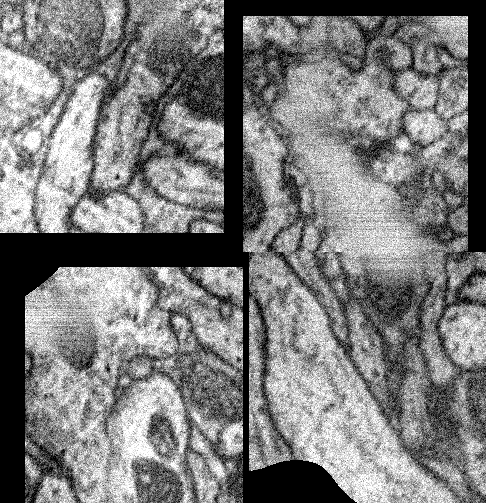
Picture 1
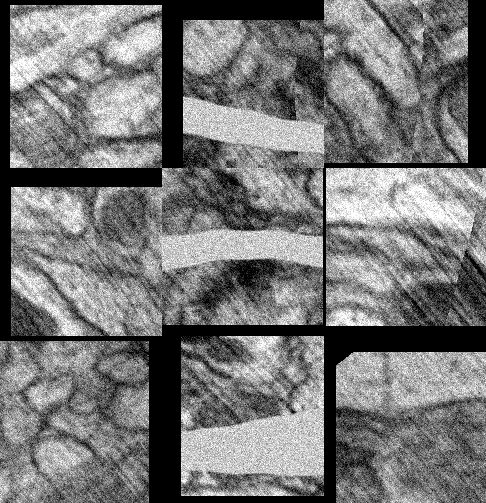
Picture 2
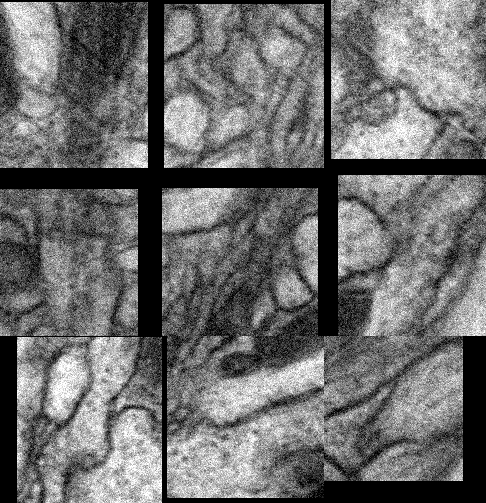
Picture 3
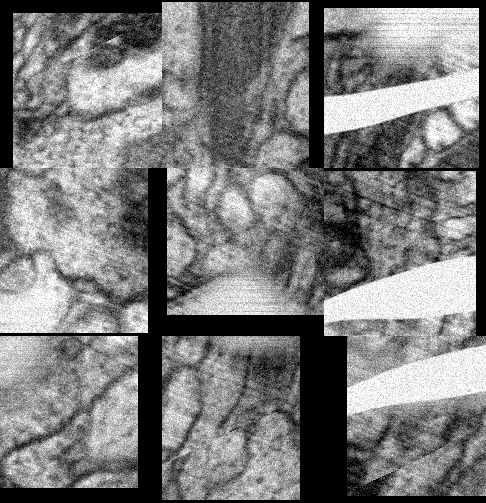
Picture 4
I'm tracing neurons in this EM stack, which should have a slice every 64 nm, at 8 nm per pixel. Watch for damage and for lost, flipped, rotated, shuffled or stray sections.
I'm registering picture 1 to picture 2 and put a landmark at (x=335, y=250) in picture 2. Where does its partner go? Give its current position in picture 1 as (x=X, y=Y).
(x=413, y=412)

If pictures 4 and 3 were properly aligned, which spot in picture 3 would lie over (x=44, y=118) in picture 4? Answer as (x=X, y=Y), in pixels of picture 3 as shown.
(x=179, y=422)

